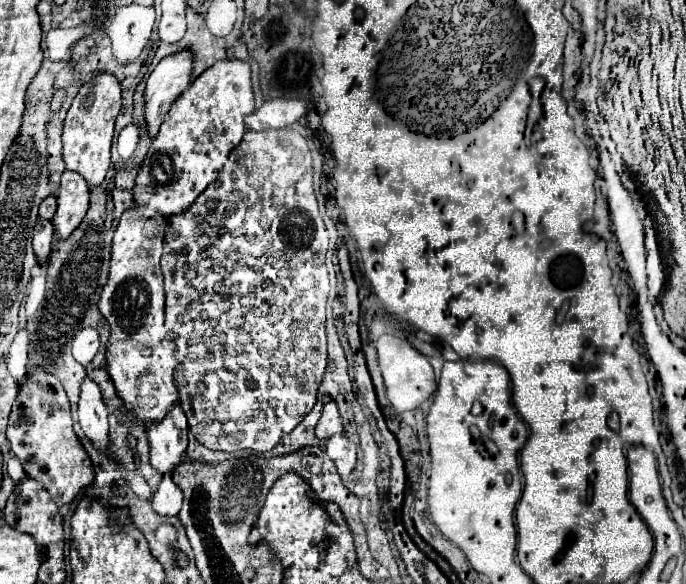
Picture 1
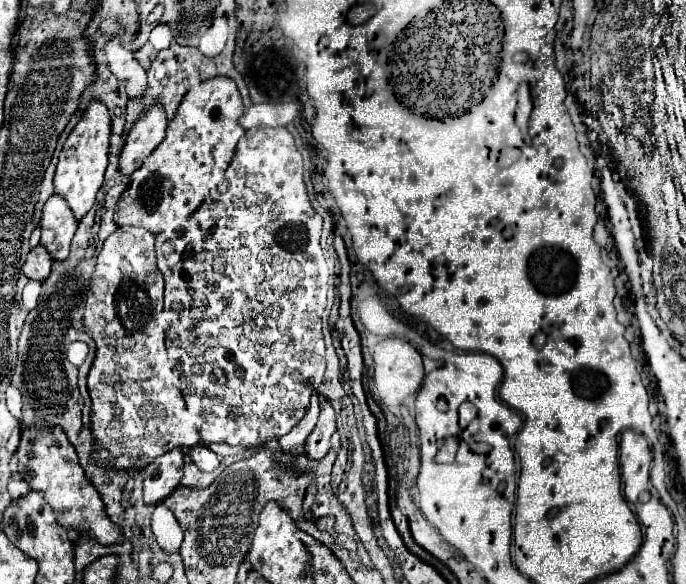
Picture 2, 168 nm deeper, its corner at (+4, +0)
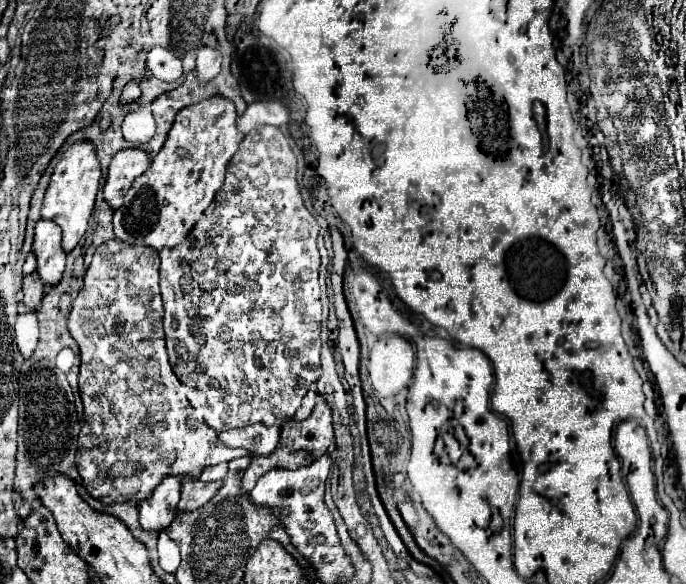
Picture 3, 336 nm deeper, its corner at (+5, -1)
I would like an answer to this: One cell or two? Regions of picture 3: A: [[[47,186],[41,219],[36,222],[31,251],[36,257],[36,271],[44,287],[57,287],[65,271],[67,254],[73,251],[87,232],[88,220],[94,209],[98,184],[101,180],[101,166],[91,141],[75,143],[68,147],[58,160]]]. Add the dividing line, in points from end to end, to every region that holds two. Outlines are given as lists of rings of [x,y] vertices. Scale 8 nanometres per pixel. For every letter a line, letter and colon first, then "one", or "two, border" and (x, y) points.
A: two, border (41, 219), (51, 220), (59, 227), (61, 230), (60, 245), (67, 253)

